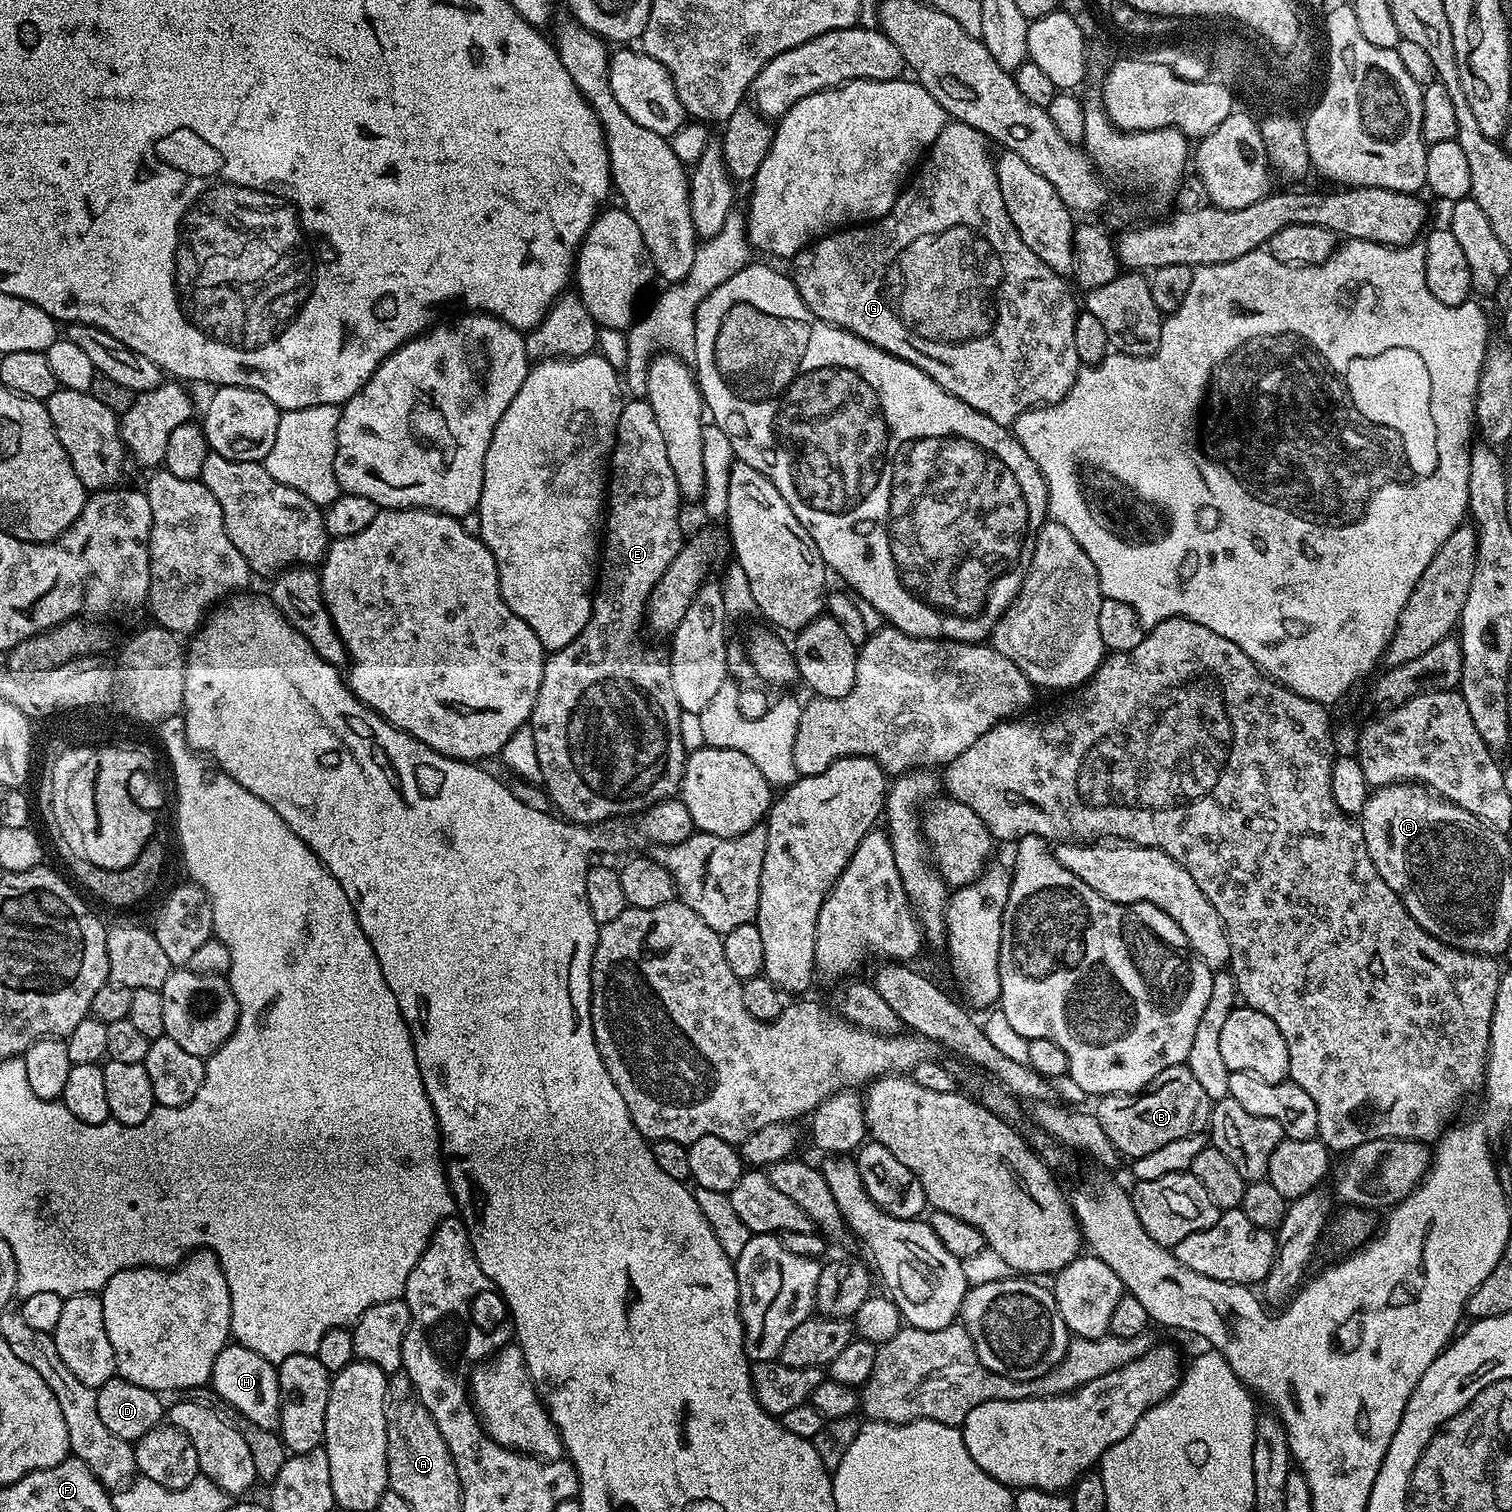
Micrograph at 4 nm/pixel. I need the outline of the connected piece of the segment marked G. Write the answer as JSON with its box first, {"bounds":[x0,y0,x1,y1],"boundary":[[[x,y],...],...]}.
{"bounds":[790,123,1082,426],"boundary":[[[945,123],[944,129],[928,149],[922,163],[915,169],[914,175],[907,181],[906,187],[901,191],[887,216],[855,226],[845,226],[835,232],[829,232],[827,236],[821,236],[819,240],[811,241],[791,257],[790,279],[796,285],[802,302],[806,302],[806,306],[817,320],[825,320],[828,324],[836,325],[837,328],[853,332],[858,338],[870,342],[883,352],[918,366],[918,370],[934,378],[934,382],[938,382],[942,390],[966,402],[966,406],[986,414],[994,422],[1012,426],[1023,412],[1057,404],[1059,400],[1066,398],[1066,394],[1074,386],[1076,375],[1082,367],[1078,350],[1074,350],[1074,322],[1078,305],[1072,297],[1071,290],[1068,289],[1067,282],[1064,281],[1067,279],[1050,266],[1046,266],[1046,262],[1042,262],[1042,258],[1038,258],[1038,254],[1034,254],[1034,250],[1030,250],[1026,242],[1022,242],[1014,222],[1010,222],[1006,202],[998,186],[996,165],[993,157],[988,157],[984,144],[986,145],[985,136],[971,128],[969,124]]]}

